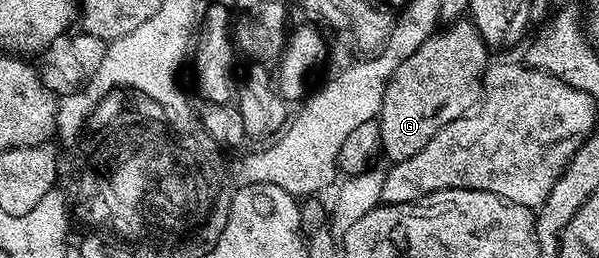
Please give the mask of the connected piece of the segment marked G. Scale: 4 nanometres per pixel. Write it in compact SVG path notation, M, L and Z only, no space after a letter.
M461 20L449 22L443 28L437 29L436 33L431 34L422 44L422 48L414 52L414 56L409 56L402 60L402 64L398 64L396 71L388 78L378 115L382 132L380 149L383 157L388 157L389 163L401 162L414 156L414 152L422 152L422 148L426 148L426 144L434 140L436 133L446 128L446 124L464 117L479 103L484 89L484 72L490 65L488 54L490 47L482 40L475 24L471 20Z

